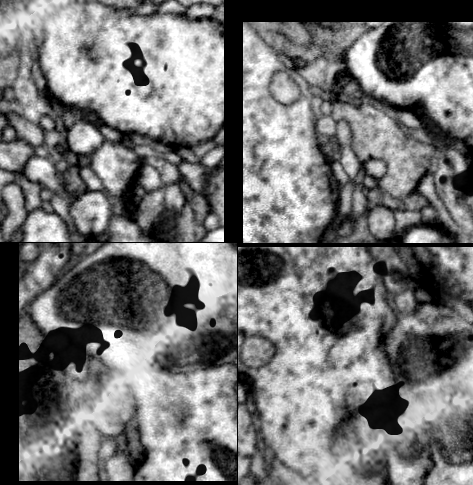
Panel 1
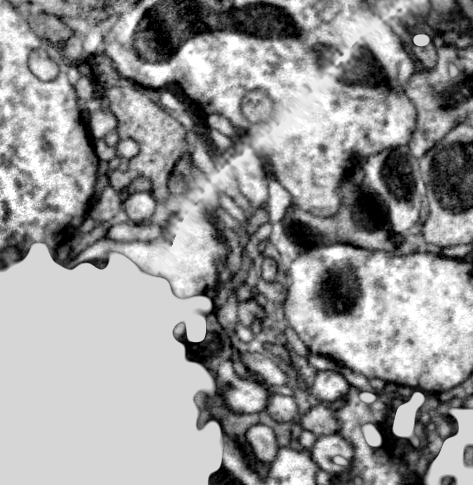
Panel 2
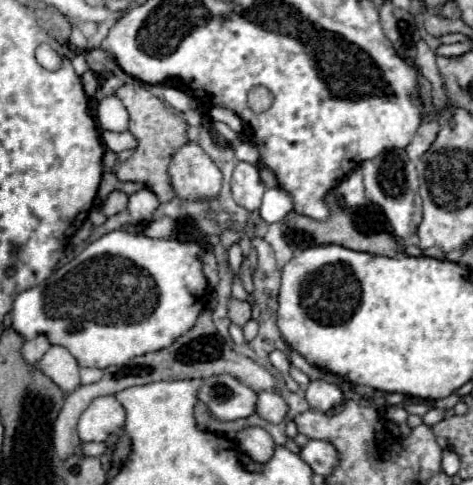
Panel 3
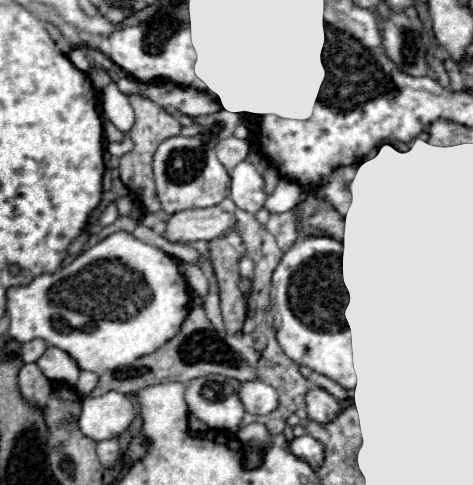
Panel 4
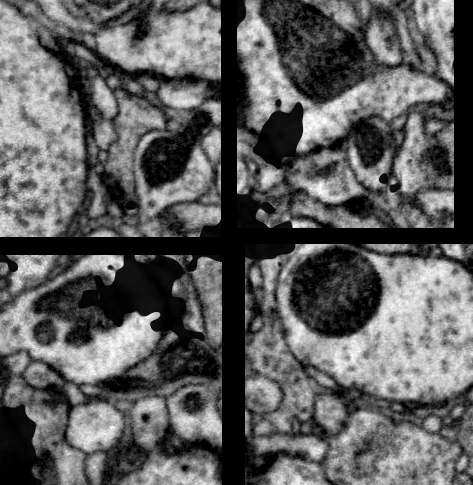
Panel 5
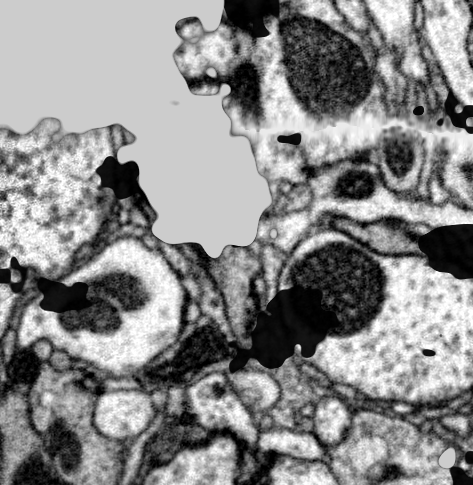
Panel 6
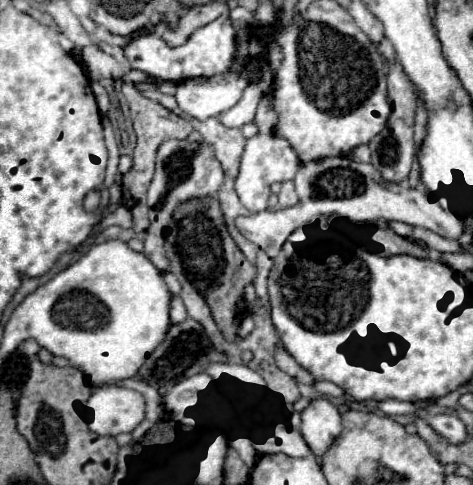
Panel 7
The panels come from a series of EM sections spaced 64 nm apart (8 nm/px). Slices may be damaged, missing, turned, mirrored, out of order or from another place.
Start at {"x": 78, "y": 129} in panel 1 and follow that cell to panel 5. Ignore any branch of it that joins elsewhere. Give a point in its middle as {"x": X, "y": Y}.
{"x": 330, "y": 413}

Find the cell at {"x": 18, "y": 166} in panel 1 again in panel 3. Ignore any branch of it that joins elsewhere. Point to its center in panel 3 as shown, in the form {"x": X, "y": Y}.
{"x": 229, "y": 399}

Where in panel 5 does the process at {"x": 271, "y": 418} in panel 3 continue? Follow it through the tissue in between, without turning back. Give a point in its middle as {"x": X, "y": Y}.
{"x": 260, "y": 396}

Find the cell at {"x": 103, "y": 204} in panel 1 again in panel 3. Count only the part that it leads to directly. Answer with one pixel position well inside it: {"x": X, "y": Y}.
{"x": 322, "y": 456}

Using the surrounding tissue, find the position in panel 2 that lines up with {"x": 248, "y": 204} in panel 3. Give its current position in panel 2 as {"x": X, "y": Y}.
{"x": 253, "y": 198}

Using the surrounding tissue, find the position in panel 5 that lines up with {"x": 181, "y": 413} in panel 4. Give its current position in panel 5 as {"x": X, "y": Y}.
{"x": 166, "y": 425}

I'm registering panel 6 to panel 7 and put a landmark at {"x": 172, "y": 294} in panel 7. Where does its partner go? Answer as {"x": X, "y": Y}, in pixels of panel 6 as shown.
{"x": 183, "y": 294}

